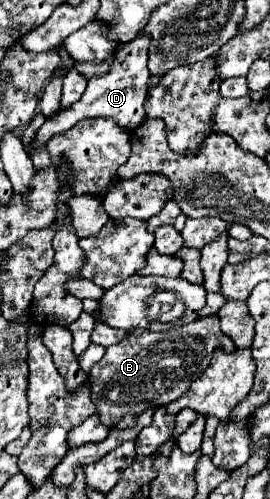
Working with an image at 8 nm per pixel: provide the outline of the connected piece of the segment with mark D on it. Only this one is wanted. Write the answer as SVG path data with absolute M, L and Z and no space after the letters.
M138 33L136 39L132 39L128 43L120 43L118 51L112 57L108 73L104 73L100 77L92 77L88 81L84 95L76 103L72 103L70 107L56 113L56 117L48 117L46 123L36 131L30 147L34 151L46 151L46 145L54 135L60 135L60 133L72 129L76 123L80 123L84 119L104 117L104 119L114 119L118 125L134 125L134 127L140 125L140 121L146 119L144 101L146 101L146 93L148 93L146 85L148 85L148 77L150 77L150 71L146 67L150 41L152 41L150 35Z

